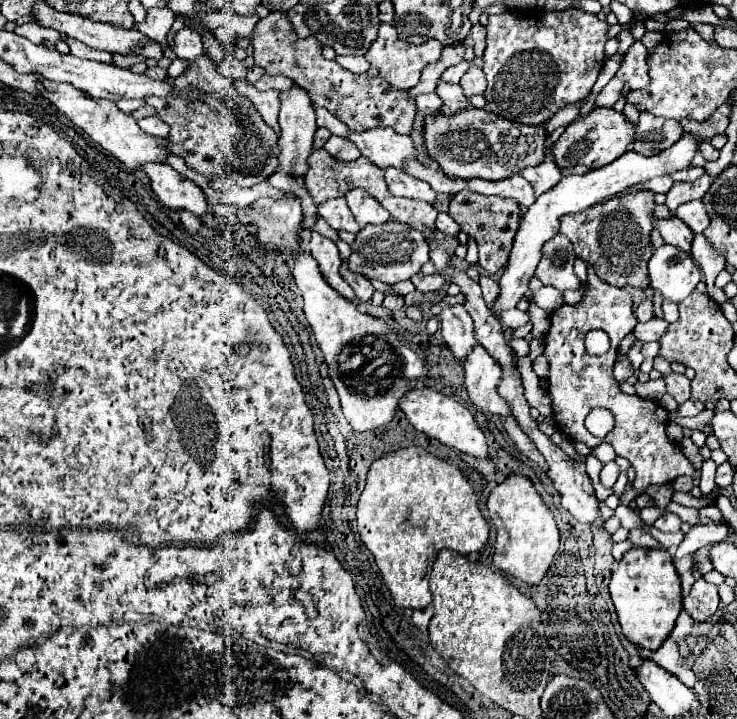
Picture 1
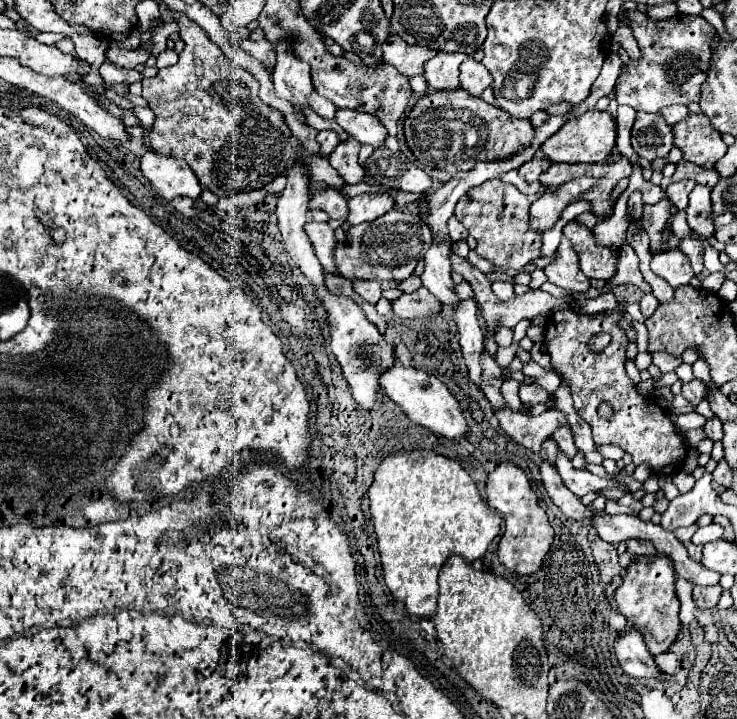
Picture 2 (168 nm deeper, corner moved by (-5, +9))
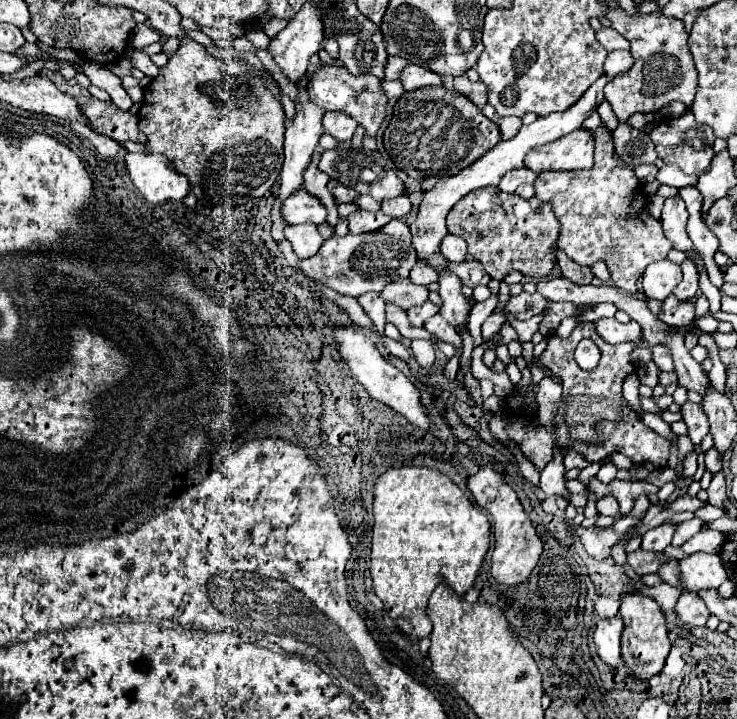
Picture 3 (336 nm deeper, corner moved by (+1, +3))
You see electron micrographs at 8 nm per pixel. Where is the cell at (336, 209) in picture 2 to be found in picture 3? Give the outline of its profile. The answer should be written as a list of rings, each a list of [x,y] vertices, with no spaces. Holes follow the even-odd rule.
[[[296,190],[294,194],[290,194],[282,202],[280,214],[286,224],[302,224],[302,222],[322,224],[326,220],[326,208],[318,202],[318,198],[314,198],[306,190]]]

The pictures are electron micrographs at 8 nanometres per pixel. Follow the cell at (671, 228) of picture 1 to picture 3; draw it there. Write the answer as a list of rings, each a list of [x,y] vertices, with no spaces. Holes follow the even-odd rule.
[[[686,260],[682,264],[682,274],[684,274],[684,278],[674,288],[674,296],[684,302],[684,300],[690,300],[698,294],[698,270],[694,270],[694,264],[690,260]]]

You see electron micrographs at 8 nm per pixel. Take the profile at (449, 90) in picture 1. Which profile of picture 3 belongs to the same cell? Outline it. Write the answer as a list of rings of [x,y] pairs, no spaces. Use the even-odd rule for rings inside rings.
[[[406,64],[400,70],[400,82],[404,90],[416,90],[422,86],[438,86],[442,84],[442,78],[438,78],[438,74],[430,74],[430,70],[422,70],[416,64]]]

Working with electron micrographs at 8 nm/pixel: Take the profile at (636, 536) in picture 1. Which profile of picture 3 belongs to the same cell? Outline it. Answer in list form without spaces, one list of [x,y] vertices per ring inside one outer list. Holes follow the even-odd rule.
[[[636,550],[632,554],[628,554],[628,566],[638,574],[638,576],[644,576],[644,574],[652,574],[652,572],[658,572],[658,568],[662,564],[666,564],[670,558],[664,554],[664,552],[644,552],[644,550]]]

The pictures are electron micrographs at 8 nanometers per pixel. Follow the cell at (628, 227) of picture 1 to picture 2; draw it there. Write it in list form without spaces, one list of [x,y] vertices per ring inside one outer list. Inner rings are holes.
[[[570,220],[562,232],[572,242],[572,246],[580,258],[580,270],[588,278],[608,280],[616,274],[618,258],[620,258],[618,248],[596,244],[594,232],[578,220]]]

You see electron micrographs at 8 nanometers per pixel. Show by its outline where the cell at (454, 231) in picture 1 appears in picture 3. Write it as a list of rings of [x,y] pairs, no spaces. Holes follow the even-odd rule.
[[[446,234],[444,240],[442,240],[440,252],[450,262],[464,262],[466,260],[466,242],[462,238]]]

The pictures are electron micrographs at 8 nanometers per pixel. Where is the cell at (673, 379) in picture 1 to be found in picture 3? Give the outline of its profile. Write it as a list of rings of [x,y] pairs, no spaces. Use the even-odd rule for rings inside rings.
[[[686,402],[682,406],[682,416],[684,416],[684,422],[688,426],[688,436],[690,436],[692,444],[698,446],[704,440],[704,436],[710,432],[708,418],[706,418],[702,406],[700,404],[692,404],[692,402]]]

